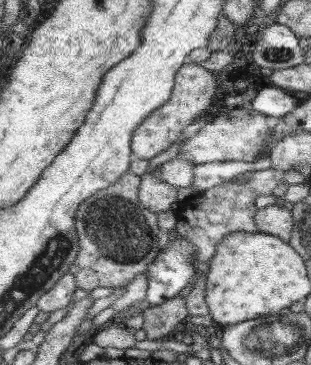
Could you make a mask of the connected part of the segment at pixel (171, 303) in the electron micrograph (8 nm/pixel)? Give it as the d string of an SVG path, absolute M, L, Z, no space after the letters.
M187 294L171 298L143 312L146 323L142 329L146 330L149 340L163 341L170 338L169 335L161 335L161 325L181 325L183 327L189 315Z

